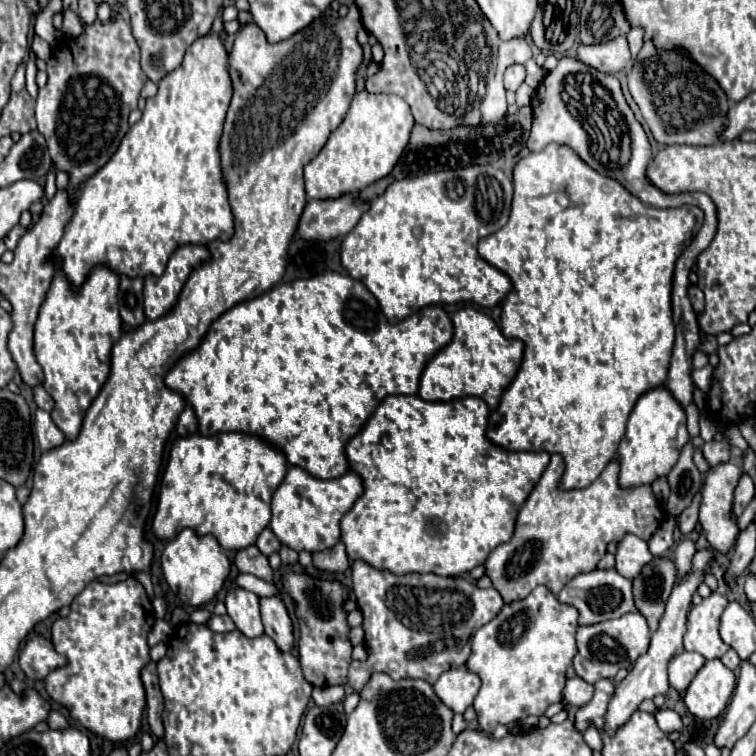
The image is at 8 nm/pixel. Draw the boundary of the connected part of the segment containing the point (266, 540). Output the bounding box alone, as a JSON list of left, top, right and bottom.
[255,528,281,556]

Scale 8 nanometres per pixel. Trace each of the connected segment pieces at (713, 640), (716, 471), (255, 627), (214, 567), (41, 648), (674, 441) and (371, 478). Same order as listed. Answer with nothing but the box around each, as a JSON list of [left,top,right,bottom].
[[683,592,729,660],[699,462,743,552],[225,588,263,638],[161,530,231,608],[19,636,67,680],[617,388,689,488],[341,396,549,576]]

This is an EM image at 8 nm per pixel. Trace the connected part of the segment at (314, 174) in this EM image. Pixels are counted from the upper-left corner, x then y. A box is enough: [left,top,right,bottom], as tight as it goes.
[305,90,413,200]

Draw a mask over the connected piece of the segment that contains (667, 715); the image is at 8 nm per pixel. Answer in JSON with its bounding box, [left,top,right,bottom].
[655,708,683,732]

